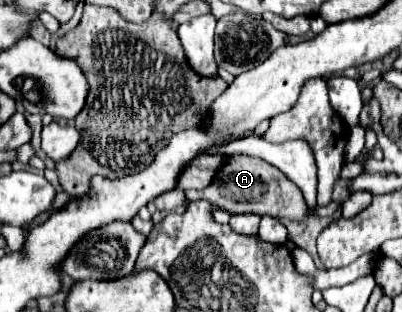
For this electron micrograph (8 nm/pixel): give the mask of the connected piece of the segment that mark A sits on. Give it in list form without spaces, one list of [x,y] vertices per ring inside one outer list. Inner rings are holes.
[[[229,155],[219,167],[217,175],[209,183],[209,187],[201,191],[187,191],[187,199],[205,199],[211,205],[217,205],[229,213],[255,213],[255,215],[271,215],[271,217],[287,217],[287,219],[303,219],[305,215],[330,217],[339,208],[340,203],[332,201],[324,207],[316,207],[313,211],[307,209],[301,189],[283,177],[279,169],[269,165],[263,159],[249,155]]]

